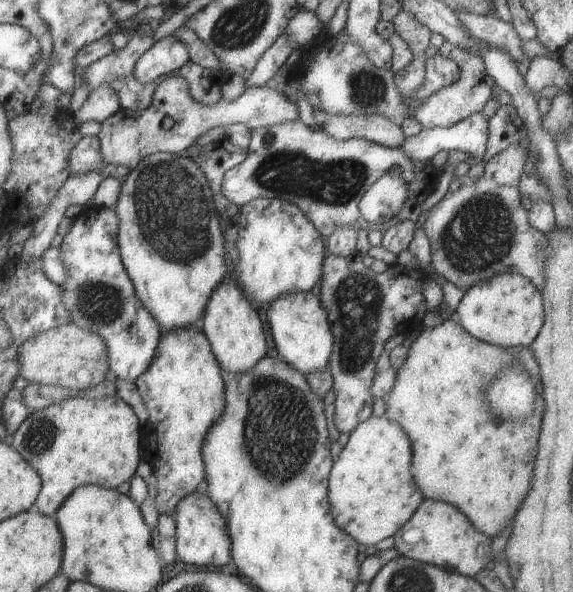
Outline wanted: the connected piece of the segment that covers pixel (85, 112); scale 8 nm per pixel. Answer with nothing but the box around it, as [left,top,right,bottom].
[73,86,121,125]

